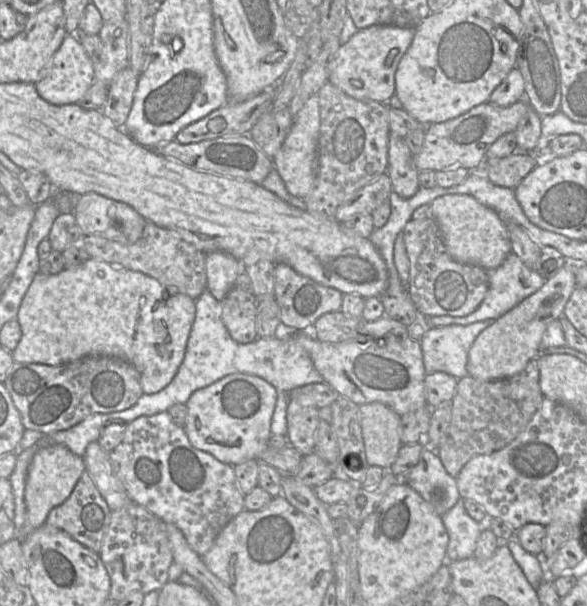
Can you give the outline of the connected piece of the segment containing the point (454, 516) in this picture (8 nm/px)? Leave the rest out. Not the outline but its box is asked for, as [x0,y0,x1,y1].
[443,499,486,561]

